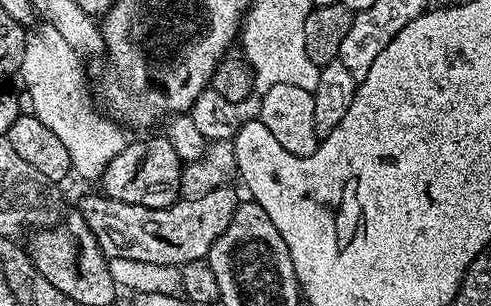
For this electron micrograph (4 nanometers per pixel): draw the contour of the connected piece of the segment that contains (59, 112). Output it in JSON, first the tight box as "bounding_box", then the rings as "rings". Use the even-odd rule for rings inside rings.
{"bounding_box":[17,22,127,181],"rings":[[[46,22],[40,25],[27,35],[25,55],[17,73],[23,84],[22,89],[32,97],[32,115],[64,143],[72,171],[77,176],[79,174],[87,180],[96,181],[102,177],[109,162],[124,149],[127,137],[112,117],[104,113],[101,115],[92,107],[80,53],[69,46],[53,25]]]}

